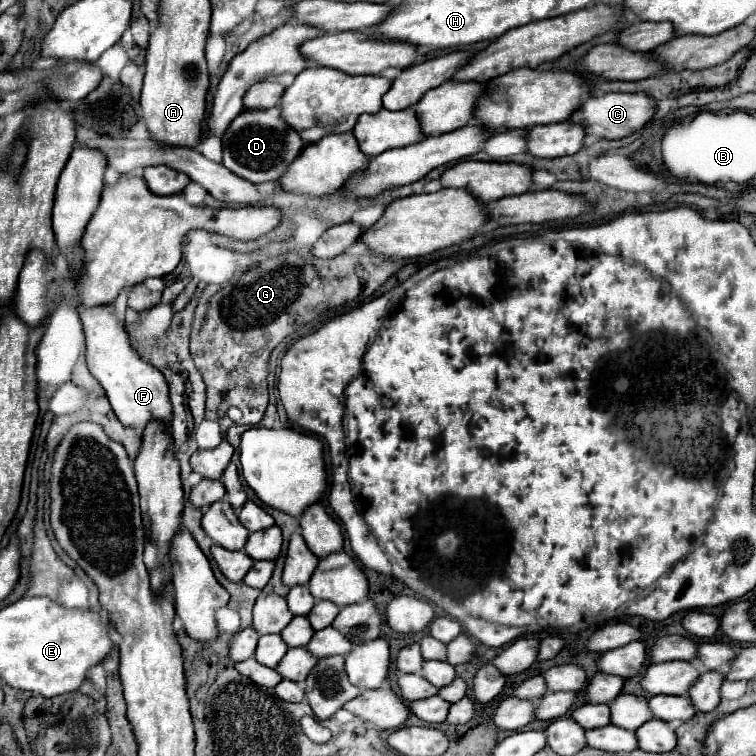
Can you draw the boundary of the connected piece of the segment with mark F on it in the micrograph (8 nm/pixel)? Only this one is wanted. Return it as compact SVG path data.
M114 306L108 308L80 308L80 320L84 324L86 334L86 360L92 376L104 388L114 414L126 426L136 430L138 434L144 432L146 424L162 422L166 430L172 424L172 402L168 394L168 384L156 368L142 362L140 356L132 350L124 324L116 320Z

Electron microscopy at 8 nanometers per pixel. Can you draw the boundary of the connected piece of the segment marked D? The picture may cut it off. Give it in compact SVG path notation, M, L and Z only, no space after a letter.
M280 106L240 112L226 128L222 144L224 144L222 164L230 168L230 172L234 172L236 176L242 176L254 184L280 180L288 170L288 166L294 162L294 158L306 146L300 134L294 128L286 126L286 122L282 120Z

